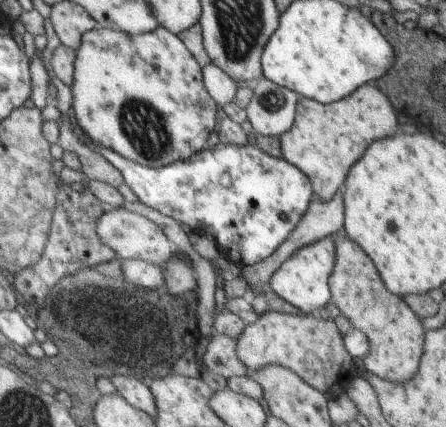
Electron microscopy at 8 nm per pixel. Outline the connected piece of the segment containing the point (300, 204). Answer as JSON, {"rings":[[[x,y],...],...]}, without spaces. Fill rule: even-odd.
{"rings":[[[72,114],[64,115],[71,124],[72,131],[78,139],[82,139],[90,148],[97,150],[111,162],[123,175],[124,182],[135,193],[135,196],[155,210],[159,210],[167,216],[171,216],[177,222],[183,222],[201,235],[212,236],[218,250],[231,260],[235,260],[240,266],[254,265],[269,258],[289,238],[293,228],[299,224],[301,216],[305,214],[309,203],[315,199],[312,182],[296,166],[291,166],[281,157],[271,156],[256,145],[234,145],[218,143],[211,150],[203,149],[193,154],[187,160],[173,162],[163,168],[147,168],[137,162],[131,162],[111,148],[105,148],[97,142],[93,142],[79,125],[72,119]]]}

